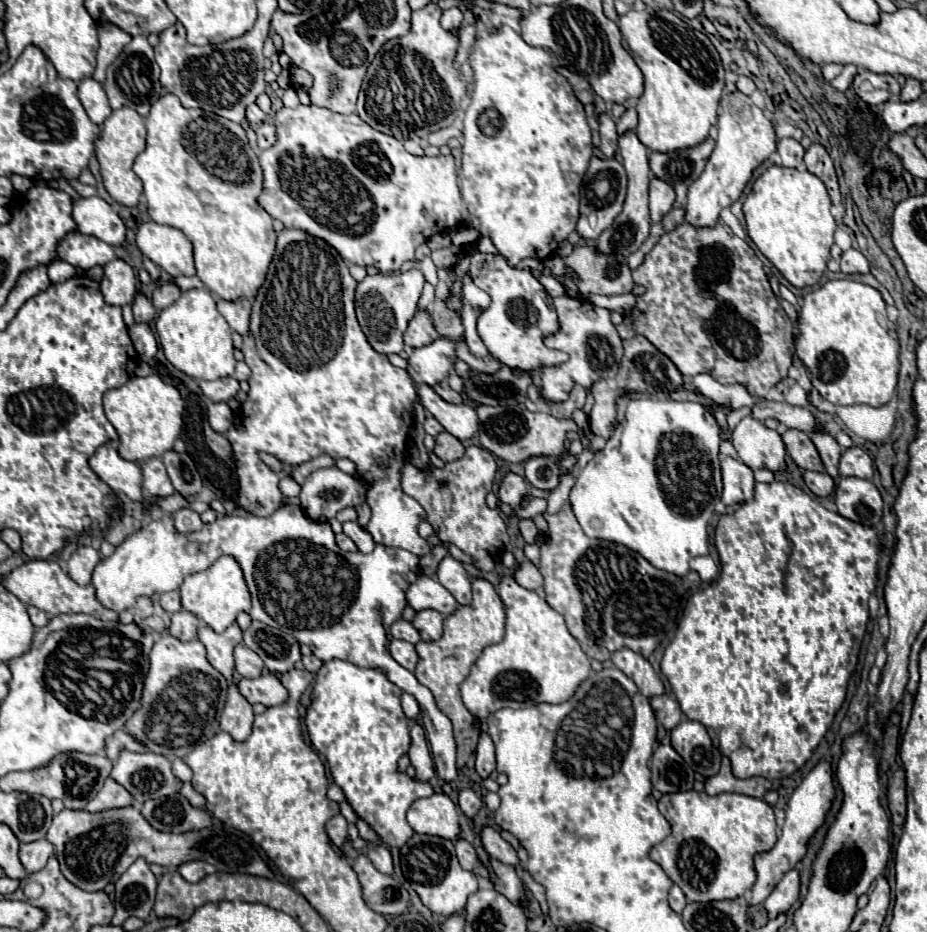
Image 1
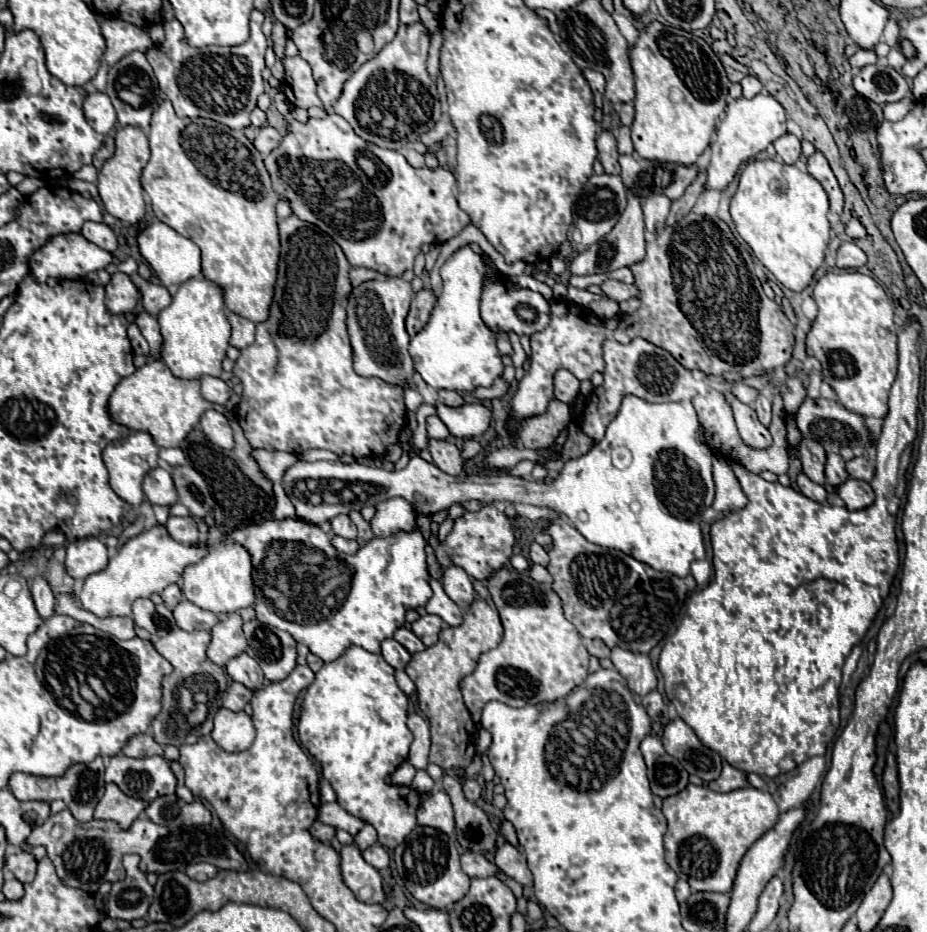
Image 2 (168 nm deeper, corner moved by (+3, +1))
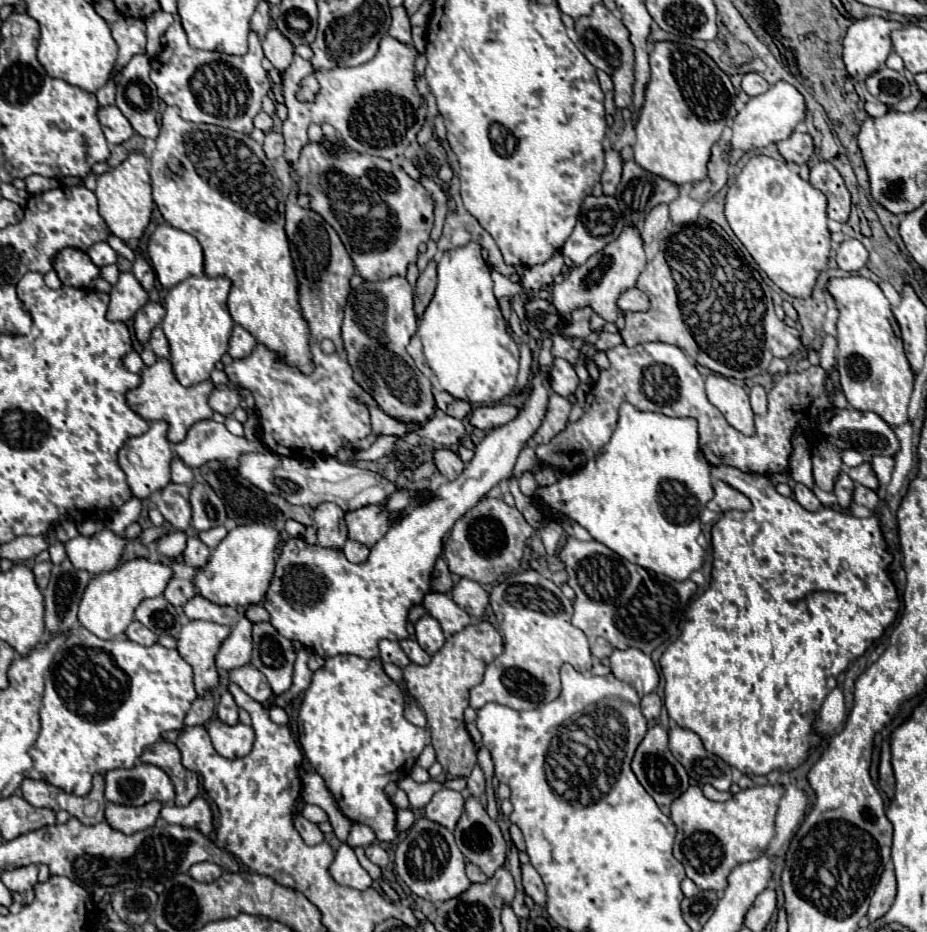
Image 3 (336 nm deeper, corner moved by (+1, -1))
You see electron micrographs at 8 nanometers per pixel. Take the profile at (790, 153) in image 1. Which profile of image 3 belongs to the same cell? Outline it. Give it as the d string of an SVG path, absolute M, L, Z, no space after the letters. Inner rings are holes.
M793 132L787 140L777 142L777 150L787 162L795 162L801 166L813 156L813 140L809 134Z

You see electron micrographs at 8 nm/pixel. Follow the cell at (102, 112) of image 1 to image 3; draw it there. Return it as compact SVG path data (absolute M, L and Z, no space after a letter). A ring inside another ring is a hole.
M101 106L97 116L99 116L99 124L101 124L103 134L105 134L109 144L121 144L133 134L131 124L119 112L117 106Z

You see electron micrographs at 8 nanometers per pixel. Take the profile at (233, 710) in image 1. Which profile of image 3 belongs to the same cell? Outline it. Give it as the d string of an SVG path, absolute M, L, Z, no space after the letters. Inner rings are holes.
M219 718L209 724L209 736L215 750L225 758L247 756L255 742L255 732L251 726L237 722L235 726L223 724Z

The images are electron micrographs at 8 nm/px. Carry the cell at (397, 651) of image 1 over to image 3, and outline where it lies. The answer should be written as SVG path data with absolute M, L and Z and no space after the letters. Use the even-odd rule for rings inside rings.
M381 640L379 642L379 650L381 650L381 660L383 662L389 662L389 664L395 664L399 668L405 668L411 660L407 658L407 654L401 650L399 642L391 642L391 640Z

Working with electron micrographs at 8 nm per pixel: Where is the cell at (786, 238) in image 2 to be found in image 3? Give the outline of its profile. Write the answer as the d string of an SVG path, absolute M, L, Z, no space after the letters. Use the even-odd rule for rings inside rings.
M753 156L725 198L725 216L755 258L759 268L787 294L809 298L817 276L827 266L831 234L827 228L827 198L813 188L785 160Z

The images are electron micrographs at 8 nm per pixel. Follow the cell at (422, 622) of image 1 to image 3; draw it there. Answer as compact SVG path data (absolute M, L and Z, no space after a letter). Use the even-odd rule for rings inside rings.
M423 616L415 624L415 636L419 646L427 654L435 654L445 644L445 634L439 628L439 622L433 616Z

